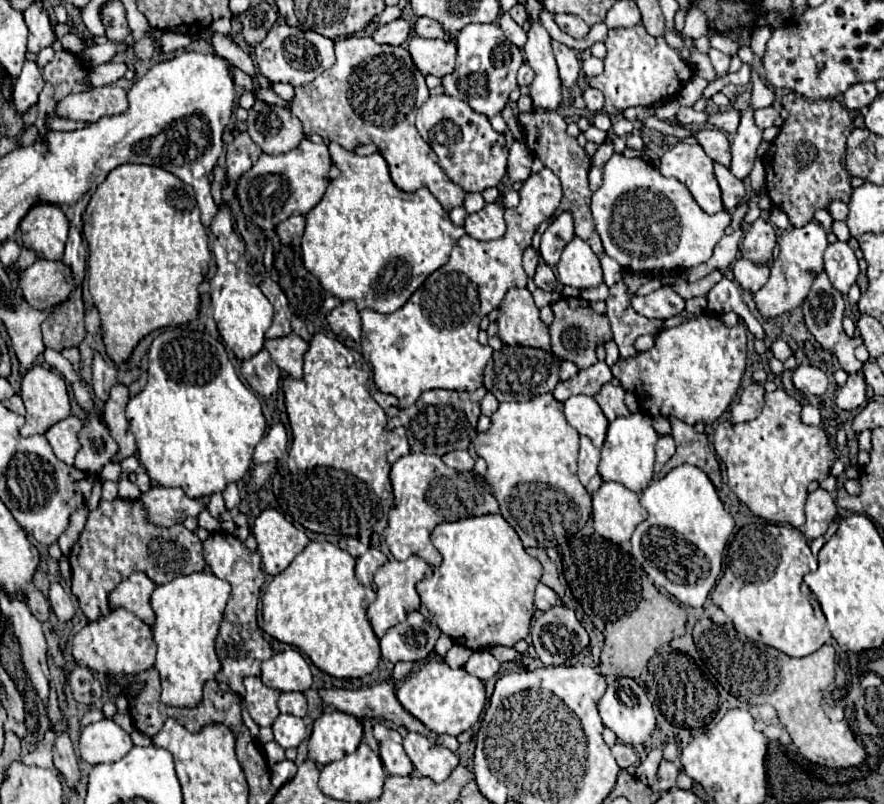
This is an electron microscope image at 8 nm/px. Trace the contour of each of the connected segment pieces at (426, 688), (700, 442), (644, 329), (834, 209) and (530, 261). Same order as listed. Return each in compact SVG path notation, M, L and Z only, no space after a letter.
M423 661L397 689L401 705L423 721L437 735L459 735L469 731L481 717L487 701L481 679L469 675L463 667L451 669L445 661Z
M671 417L671 427L673 427L673 439L677 443L677 453L667 461L667 465L661 469L661 475L669 473L673 467L681 463L691 463L703 469L713 485L721 489L721 469L719 461L715 455L713 445L709 445L707 437L703 433L697 433L691 425L685 425L683 421Z
M617 283L609 289L609 299L607 299L607 317L611 321L613 329L613 339L619 345L621 357L631 357L635 355L633 341L639 335L655 335L659 333L663 321L659 319L647 319L639 313L633 311L629 305L629 293L623 283Z
M833 201L833 205L829 207L829 213L831 213L831 217L835 221L845 221L847 215L849 215L849 209L847 209L847 205L843 201Z
M527 247L525 253L523 253L523 269L529 277L535 275L535 267L539 263L539 253L533 249L533 247Z

